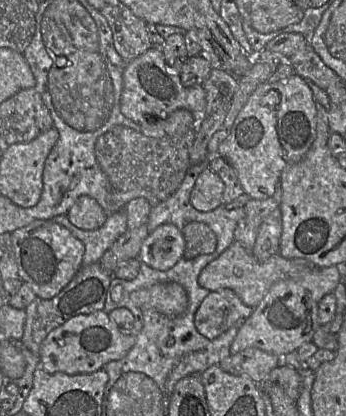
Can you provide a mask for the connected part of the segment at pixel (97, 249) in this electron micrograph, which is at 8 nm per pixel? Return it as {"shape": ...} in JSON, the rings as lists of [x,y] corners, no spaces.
{"shape":[[[125,210],[110,214],[105,223],[96,230],[83,230],[74,226],[66,215],[57,215],[51,219],[67,228],[85,247],[83,265],[99,262],[111,245],[127,231]]]}

